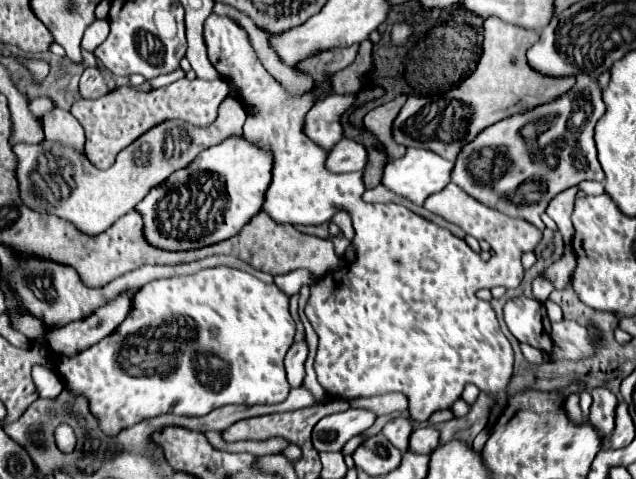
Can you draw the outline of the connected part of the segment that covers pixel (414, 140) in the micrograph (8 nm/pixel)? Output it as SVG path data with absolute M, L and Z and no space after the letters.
M488 17L484 21L484 53L482 59L476 67L476 71L464 79L458 87L450 89L448 93L442 93L440 97L418 97L412 95L408 97L406 105L402 107L400 115L394 121L394 141L406 145L406 147L422 147L422 149L432 149L434 153L438 153L444 159L456 161L456 155L460 153L460 149L464 145L468 145L482 129L486 129L488 125L500 121L502 117L510 117L512 113L524 113L528 109L534 109L536 105L544 103L544 101L554 101L556 97L560 97L560 93L566 93L568 89L572 89L572 85L576 83L574 75L568 77L550 77L550 75L542 75L536 69L532 69L528 65L526 59L526 51L538 41L538 33L532 29L524 29L512 23L506 23L498 17Z

